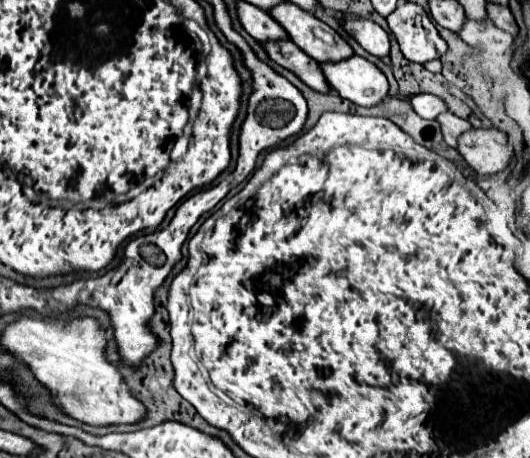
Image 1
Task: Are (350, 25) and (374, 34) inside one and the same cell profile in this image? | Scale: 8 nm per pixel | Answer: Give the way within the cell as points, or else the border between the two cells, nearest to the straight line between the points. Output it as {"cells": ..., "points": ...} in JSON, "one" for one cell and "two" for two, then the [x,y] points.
{"cells":"one","points":[[362,33]]}

